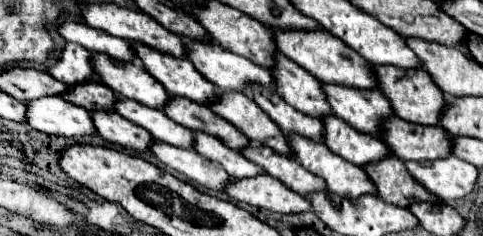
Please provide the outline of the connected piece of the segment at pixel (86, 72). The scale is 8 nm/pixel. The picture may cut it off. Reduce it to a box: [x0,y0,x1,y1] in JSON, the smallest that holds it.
[48,43,96,87]

